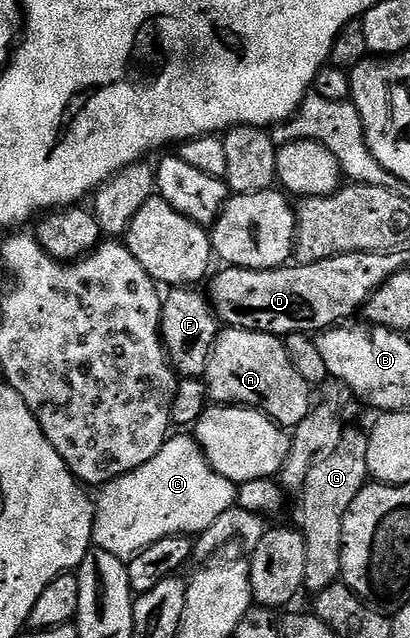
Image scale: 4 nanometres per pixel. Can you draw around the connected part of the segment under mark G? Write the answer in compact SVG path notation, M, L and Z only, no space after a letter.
M344 429L329 450L318 455L309 468L307 479L301 491L303 497L303 539L305 540L305 580L303 590L318 594L340 581L341 532L345 512L349 504L368 485L367 473L367 434L359 430Z

